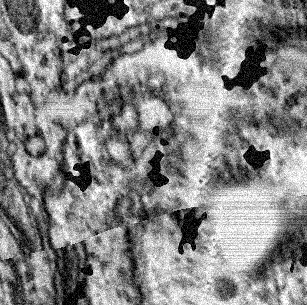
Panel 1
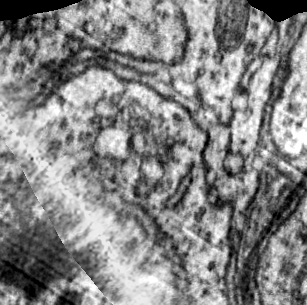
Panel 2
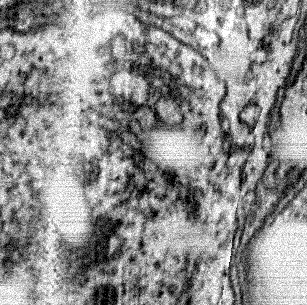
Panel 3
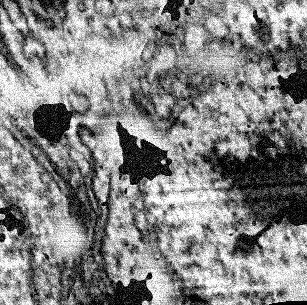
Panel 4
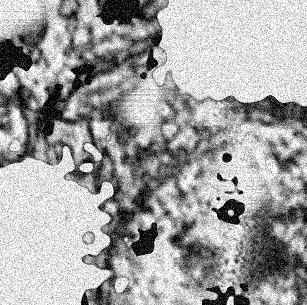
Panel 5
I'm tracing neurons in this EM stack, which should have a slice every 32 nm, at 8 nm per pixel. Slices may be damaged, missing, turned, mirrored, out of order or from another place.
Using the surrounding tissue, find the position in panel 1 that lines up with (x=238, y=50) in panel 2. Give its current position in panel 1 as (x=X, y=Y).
(x=17, y=34)

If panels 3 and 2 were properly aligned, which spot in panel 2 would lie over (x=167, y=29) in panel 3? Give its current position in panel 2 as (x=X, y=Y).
(x=147, y=81)

